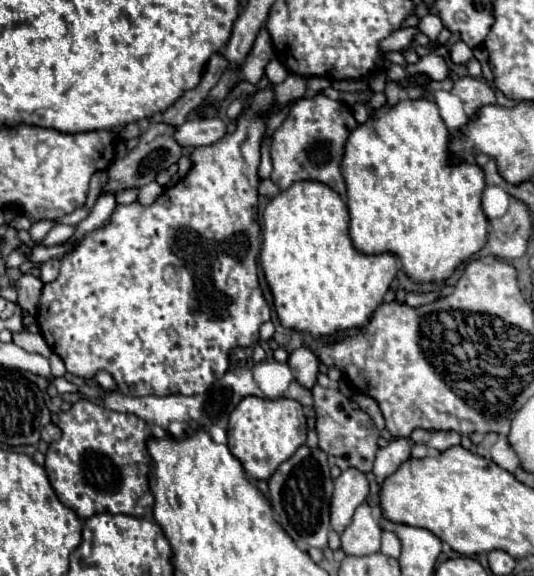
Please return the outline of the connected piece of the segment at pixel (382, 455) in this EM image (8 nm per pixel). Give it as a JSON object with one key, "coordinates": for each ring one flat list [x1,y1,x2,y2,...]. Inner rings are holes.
{"coordinates":[[397,437,389,441,387,447,379,449,375,457,375,467,373,467,377,483,381,485,387,475,391,475,403,461,409,459,409,455,411,455,411,441,405,437]]}

